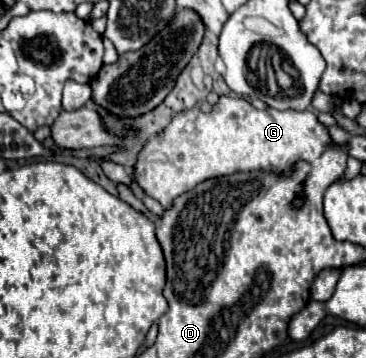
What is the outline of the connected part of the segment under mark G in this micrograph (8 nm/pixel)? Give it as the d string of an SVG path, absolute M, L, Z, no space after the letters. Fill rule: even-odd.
M221 97L211 113L181 111L159 135L149 139L139 151L133 179L167 209L177 195L205 179L257 169L289 171L299 159L319 159L329 143L327 127L317 121L313 111L277 111L271 107L259 111L243 97ZM187 121L195 123L193 133L185 131Z

